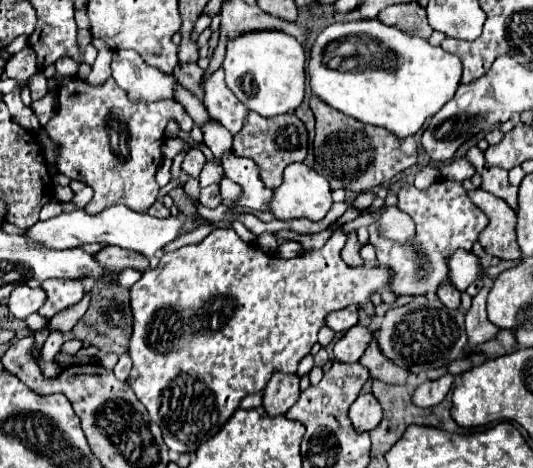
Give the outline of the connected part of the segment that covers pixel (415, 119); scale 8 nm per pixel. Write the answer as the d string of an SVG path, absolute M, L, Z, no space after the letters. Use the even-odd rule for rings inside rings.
M357 20L357 22L339 22L339 24L325 28L317 36L317 40L311 48L311 60L309 60L309 78L311 78L313 94L319 96L321 100L325 100L335 110L339 110L347 116L355 116L357 120L361 120L365 124L381 126L399 138L407 138L407 136L417 134L421 130L421 126L425 124L425 120L435 116L455 96L455 92L461 84L461 74L463 74L463 62L459 60L459 56L445 52L441 46L431 46L429 40L423 40L413 34L405 34L393 26L385 26L379 20ZM333 30L335 30L333 38L345 38L345 36L357 36L357 34L367 34L367 36L377 38L385 48L389 48L397 54L397 68L371 66L371 68L359 68L359 70L351 70L351 72L343 72L335 66L331 68L331 40L333 38L329 34Z

